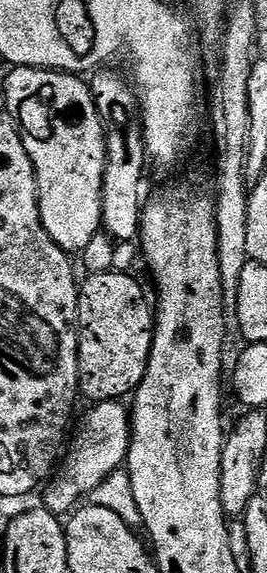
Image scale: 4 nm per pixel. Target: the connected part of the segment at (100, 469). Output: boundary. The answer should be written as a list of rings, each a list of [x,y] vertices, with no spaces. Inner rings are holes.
[[[122,400],[101,401],[90,406],[91,410],[83,417],[83,422],[79,425],[79,430],[70,438],[71,450],[66,453],[61,461],[61,468],[58,470],[57,476],[50,482],[51,490],[44,495],[42,504],[50,513],[56,515],[67,515],[76,508],[78,497],[86,498],[95,487],[102,483],[111,472],[118,470],[120,466],[126,462],[127,448],[131,442],[131,422],[129,420],[129,409]]]

